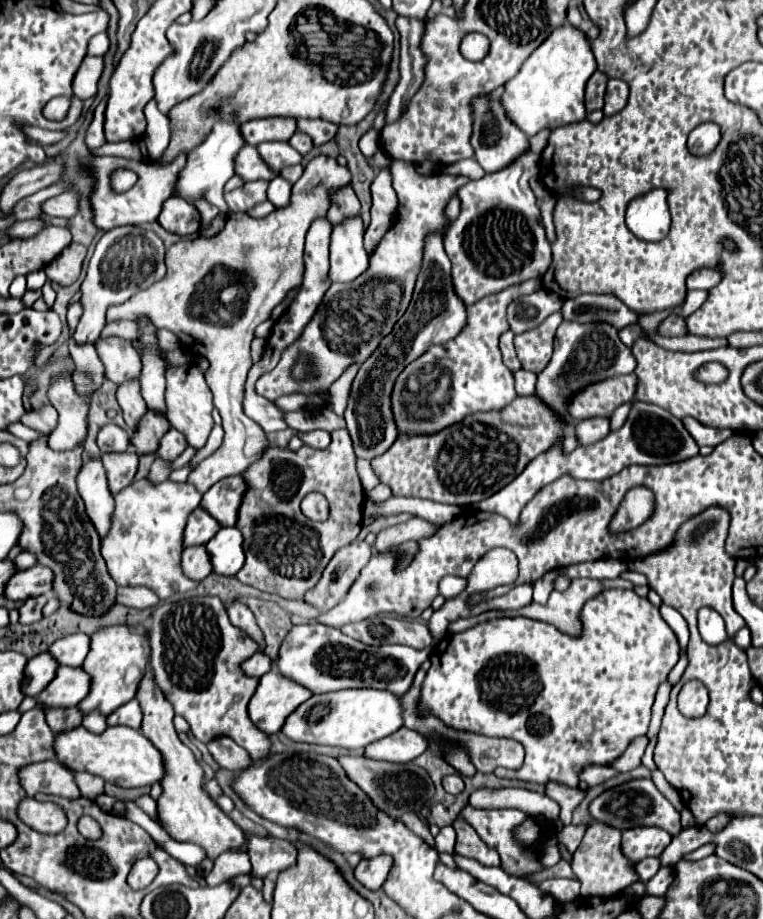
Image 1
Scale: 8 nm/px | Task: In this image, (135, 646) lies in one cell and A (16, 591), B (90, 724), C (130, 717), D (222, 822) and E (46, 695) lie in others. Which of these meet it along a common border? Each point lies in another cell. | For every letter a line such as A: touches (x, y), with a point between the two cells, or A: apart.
A: apart
B: touches (94, 711)
C: touches (119, 707)
D: touches (139, 681)
E: touches (89, 684)

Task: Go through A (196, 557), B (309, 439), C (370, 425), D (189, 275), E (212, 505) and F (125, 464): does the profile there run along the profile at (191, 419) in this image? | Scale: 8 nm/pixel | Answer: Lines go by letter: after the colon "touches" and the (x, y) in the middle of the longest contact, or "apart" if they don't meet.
A: apart
B: apart
C: apart
D: touches (209, 389)
E: apart
F: apart

